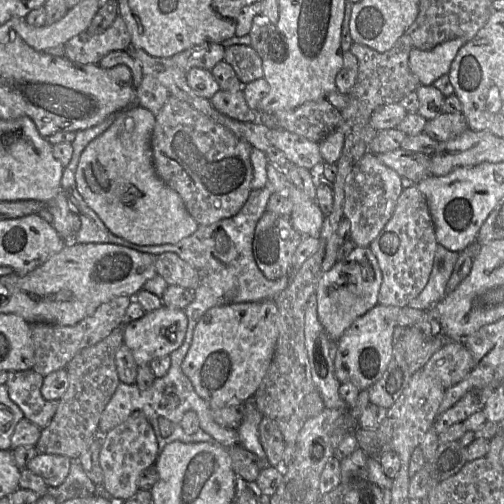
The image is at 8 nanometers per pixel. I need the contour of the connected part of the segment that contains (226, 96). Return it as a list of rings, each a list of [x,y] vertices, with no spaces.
[[[242,89],[218,91],[210,99],[210,103],[219,113],[233,120],[254,123],[258,118],[258,112],[248,107]]]

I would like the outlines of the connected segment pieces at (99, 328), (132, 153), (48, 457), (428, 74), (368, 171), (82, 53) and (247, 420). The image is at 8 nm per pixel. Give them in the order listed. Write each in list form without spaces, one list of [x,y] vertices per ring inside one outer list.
[[[119,296],[100,305],[96,311],[73,326],[48,323],[32,323],[31,336],[34,347],[35,363],[33,370],[42,376],[65,369],[70,360],[82,349],[93,346],[106,338],[115,328],[126,324],[126,311],[134,297]]]
[[[139,105],[120,112],[114,123],[92,140],[81,153],[75,182],[85,203],[114,235],[137,245],[175,244],[192,235],[199,224],[187,211],[179,194],[157,175],[153,164],[152,132],[156,115]]]
[[[38,454],[25,469],[41,476],[50,489],[59,487],[69,474],[72,459],[57,454]]]
[[[455,38],[431,50],[413,48],[409,54],[409,68],[421,85],[430,86],[439,77],[449,73],[457,52],[465,43],[463,38]]]
[[[367,151],[354,165],[344,185],[343,215],[351,226],[351,239],[357,247],[369,247],[393,215],[404,187],[398,173],[384,165],[378,156]]]
[[[118,16],[113,24],[103,33],[91,35],[82,32],[64,44],[65,58],[78,64],[97,64],[101,59],[113,51],[129,51],[131,48],[131,35],[122,17]]]
[[[249,397],[245,403],[245,415],[237,427],[240,444],[260,459],[268,462],[265,450],[259,438],[259,424],[263,415],[257,409],[254,397]]]

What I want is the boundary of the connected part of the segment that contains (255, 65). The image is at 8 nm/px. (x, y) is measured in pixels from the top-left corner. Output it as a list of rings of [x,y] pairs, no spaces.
[[[251,45],[225,48],[224,60],[233,67],[243,85],[264,77],[262,59]]]

